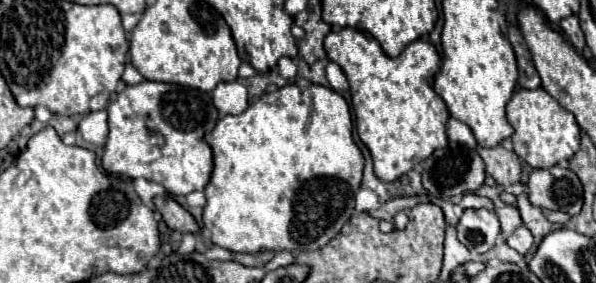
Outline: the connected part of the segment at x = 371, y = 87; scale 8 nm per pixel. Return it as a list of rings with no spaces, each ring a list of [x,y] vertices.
[[[344,27],[324,39],[330,61],[338,63],[348,77],[356,131],[374,159],[374,173],[382,181],[396,181],[436,149],[448,145],[448,109],[434,91],[434,73],[440,69],[440,55],[430,41],[416,39],[398,57],[388,57],[380,43],[358,29]]]

